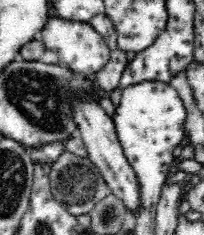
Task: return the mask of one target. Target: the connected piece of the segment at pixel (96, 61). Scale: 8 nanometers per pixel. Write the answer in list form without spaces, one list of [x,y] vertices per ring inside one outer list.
[[[62,16],[48,18],[38,39],[47,50],[56,54],[56,58],[61,64],[68,66],[72,71],[84,72],[85,75],[93,76],[96,72],[102,70],[111,52],[102,36],[89,22],[67,20]]]

